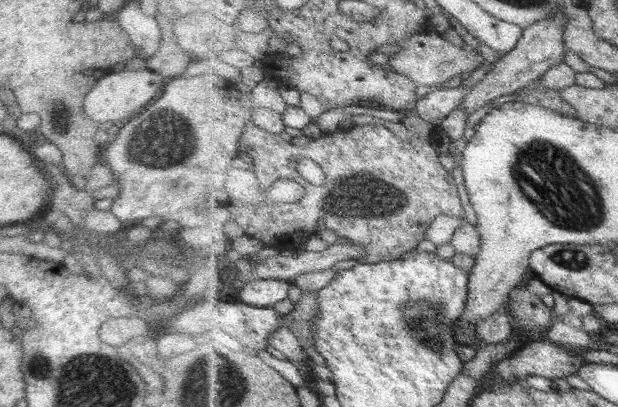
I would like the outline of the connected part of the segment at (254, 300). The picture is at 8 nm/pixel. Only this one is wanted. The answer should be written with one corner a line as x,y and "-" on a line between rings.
276,279
249,280
242,283
241,290
242,301
253,307
272,308
275,303
289,299
289,283

